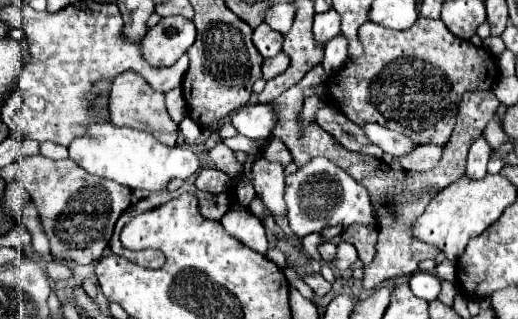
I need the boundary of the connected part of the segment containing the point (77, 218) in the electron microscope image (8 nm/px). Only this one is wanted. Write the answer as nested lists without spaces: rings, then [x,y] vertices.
[[[42,154],[26,156],[20,160],[16,178],[38,206],[44,232],[50,238],[52,256],[68,256],[76,264],[90,264],[102,256],[116,220],[130,206],[130,188],[86,174],[70,158],[50,160]]]

